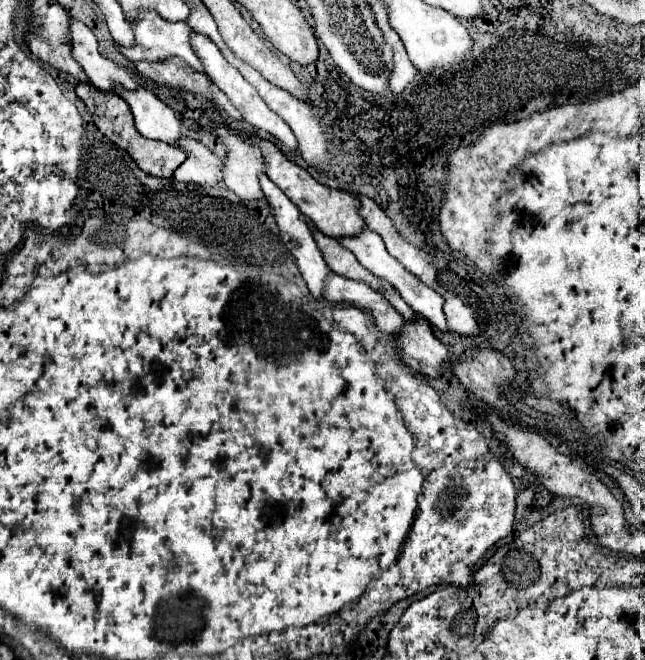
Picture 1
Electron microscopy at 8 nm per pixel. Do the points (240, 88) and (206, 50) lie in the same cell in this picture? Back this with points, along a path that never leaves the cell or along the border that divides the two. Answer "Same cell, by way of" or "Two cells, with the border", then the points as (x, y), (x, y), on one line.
Same cell, by way of (219, 71)

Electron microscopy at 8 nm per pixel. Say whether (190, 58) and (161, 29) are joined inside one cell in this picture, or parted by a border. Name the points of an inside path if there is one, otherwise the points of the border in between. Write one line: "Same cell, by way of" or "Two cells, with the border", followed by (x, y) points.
Same cell, by way of (173, 47)

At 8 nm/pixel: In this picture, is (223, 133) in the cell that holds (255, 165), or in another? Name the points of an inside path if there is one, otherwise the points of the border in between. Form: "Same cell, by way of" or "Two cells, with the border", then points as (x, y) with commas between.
Same cell, by way of (239, 153)

